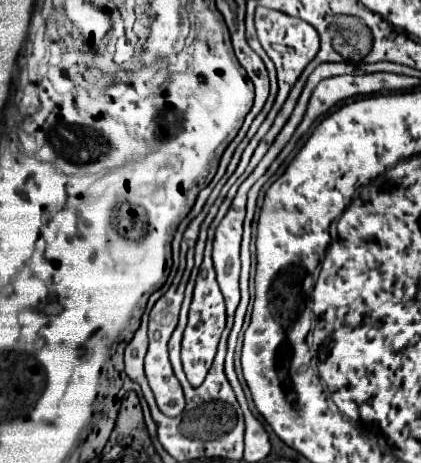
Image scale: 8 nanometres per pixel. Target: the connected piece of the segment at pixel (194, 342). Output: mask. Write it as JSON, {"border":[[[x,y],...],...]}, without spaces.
{"border":[[[206,257],[206,261],[200,267],[198,279],[196,279],[194,297],[192,297],[192,305],[190,305],[190,313],[188,313],[188,325],[184,329],[184,339],[182,339],[182,367],[184,367],[184,373],[192,387],[202,385],[216,355],[220,333],[224,331],[224,325],[226,325],[224,297],[216,283],[214,267],[210,265],[210,261]]]}

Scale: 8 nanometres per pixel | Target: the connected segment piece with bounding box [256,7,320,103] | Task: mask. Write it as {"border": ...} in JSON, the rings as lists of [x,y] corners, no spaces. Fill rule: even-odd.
{"border":[[[256,7],[256,31],[258,31],[258,39],[260,39],[266,55],[274,61],[274,65],[278,69],[278,87],[280,89],[278,89],[276,101],[284,103],[292,85],[300,77],[300,73],[304,71],[304,67],[314,59],[314,55],[320,49],[318,33],[306,21],[302,21],[298,17],[290,17],[286,13],[274,11],[274,9],[268,9],[268,7]]]}

